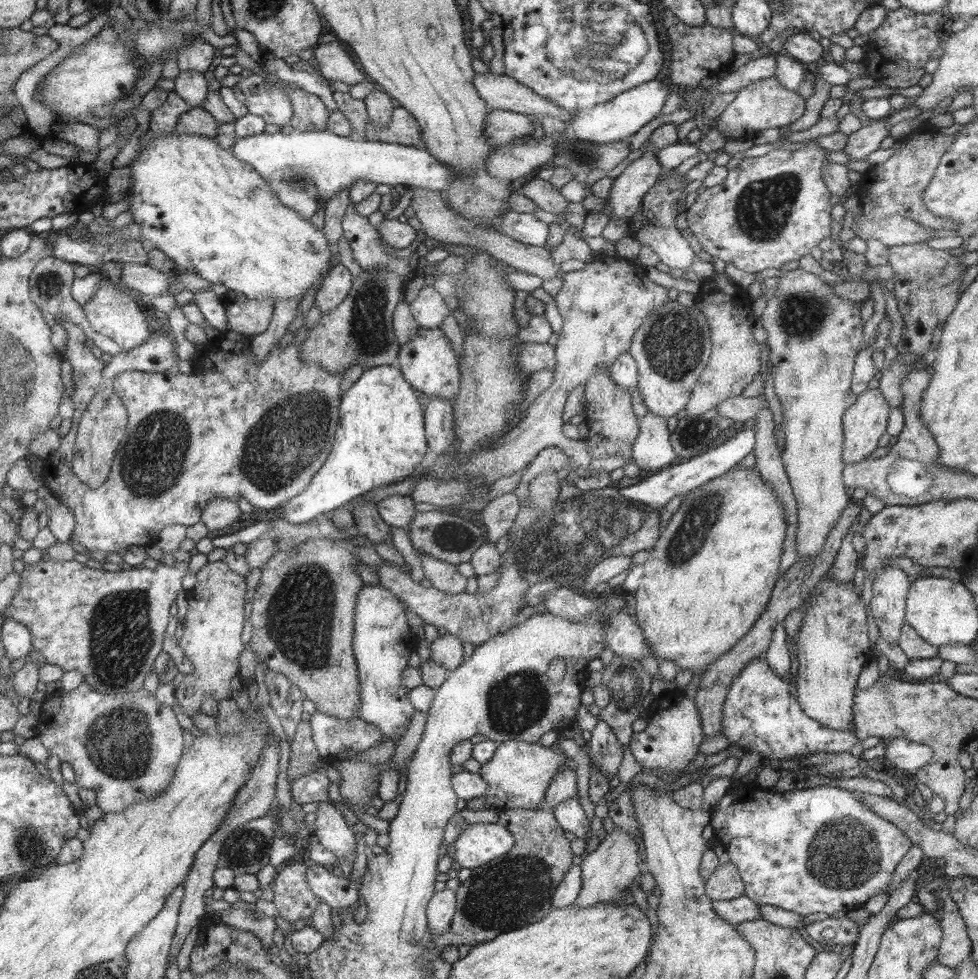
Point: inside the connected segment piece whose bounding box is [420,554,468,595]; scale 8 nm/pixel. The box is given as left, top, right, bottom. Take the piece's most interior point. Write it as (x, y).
(445, 577)

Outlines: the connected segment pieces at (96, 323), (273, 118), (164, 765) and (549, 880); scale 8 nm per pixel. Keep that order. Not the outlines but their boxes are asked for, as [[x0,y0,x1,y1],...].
[[83,273,148,352],[233,73,293,127],[34,681,184,814],[431,809,572,952]]

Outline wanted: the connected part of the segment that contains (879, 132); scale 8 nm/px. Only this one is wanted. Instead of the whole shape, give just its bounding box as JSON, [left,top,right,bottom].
[844,119,888,163]

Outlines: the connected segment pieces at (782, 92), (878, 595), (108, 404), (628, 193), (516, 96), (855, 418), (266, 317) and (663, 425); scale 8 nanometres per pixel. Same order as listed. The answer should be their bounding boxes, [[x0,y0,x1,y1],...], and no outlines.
[[709,75,807,141],[870,565,913,642],[72,389,129,488],[606,142,664,219],[474,72,576,120],[844,389,890,464],[222,290,275,337],[631,411,679,470]]

